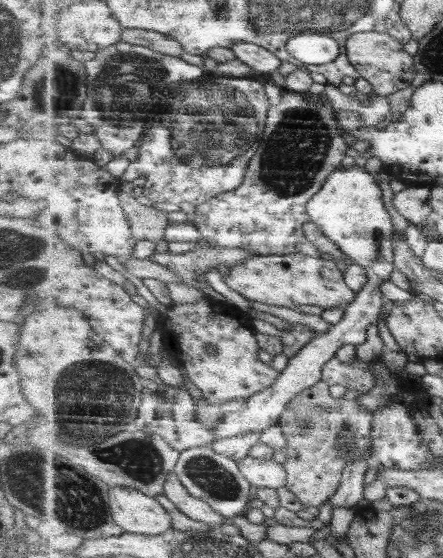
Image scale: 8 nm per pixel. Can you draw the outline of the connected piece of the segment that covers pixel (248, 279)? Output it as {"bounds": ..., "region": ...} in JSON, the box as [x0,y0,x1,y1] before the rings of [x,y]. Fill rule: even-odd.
{"bounds":[225,253,358,309],"region":[[[303,253],[259,255],[231,267],[225,282],[247,299],[297,309],[300,305],[321,305],[346,309],[357,299],[358,292],[349,287],[346,273],[337,267],[333,257],[309,256]]]}

